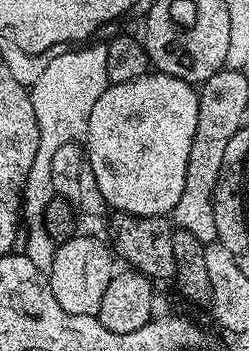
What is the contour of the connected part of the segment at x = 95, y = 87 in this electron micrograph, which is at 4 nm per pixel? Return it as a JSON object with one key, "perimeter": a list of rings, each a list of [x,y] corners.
{"perimeter":[[[84,43],[79,47],[69,47],[66,55],[58,55],[46,66],[46,71],[38,78],[38,83],[30,87],[34,119],[38,119],[38,155],[34,155],[34,167],[30,167],[30,175],[26,175],[24,195],[22,198],[22,225],[28,234],[23,234],[22,249],[41,271],[51,269],[54,263],[57,243],[47,234],[43,225],[43,216],[50,201],[57,197],[54,182],[50,176],[50,159],[54,159],[54,151],[71,141],[79,142],[88,132],[90,111],[94,111],[94,103],[98,103],[98,95],[108,88],[108,72],[106,71],[107,44],[92,45]]]}

